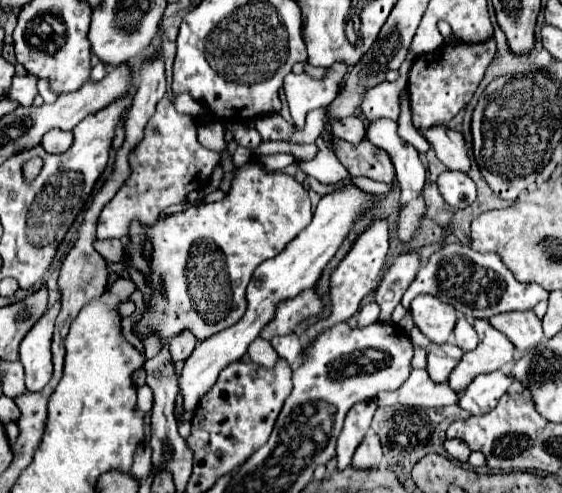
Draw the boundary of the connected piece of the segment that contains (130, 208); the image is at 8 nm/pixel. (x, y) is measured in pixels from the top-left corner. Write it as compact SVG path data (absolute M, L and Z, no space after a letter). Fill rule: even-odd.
M163 98L157 104L157 112L145 128L145 136L139 142L135 154L131 154L133 174L125 180L123 188L113 196L113 200L101 210L97 238L125 238L129 236L131 222L139 222L151 228L159 214L173 204L183 204L191 190L209 184L213 168L219 164L219 154L207 150L197 140L197 122L185 114L179 114L171 100ZM199 174L199 180L195 178Z

